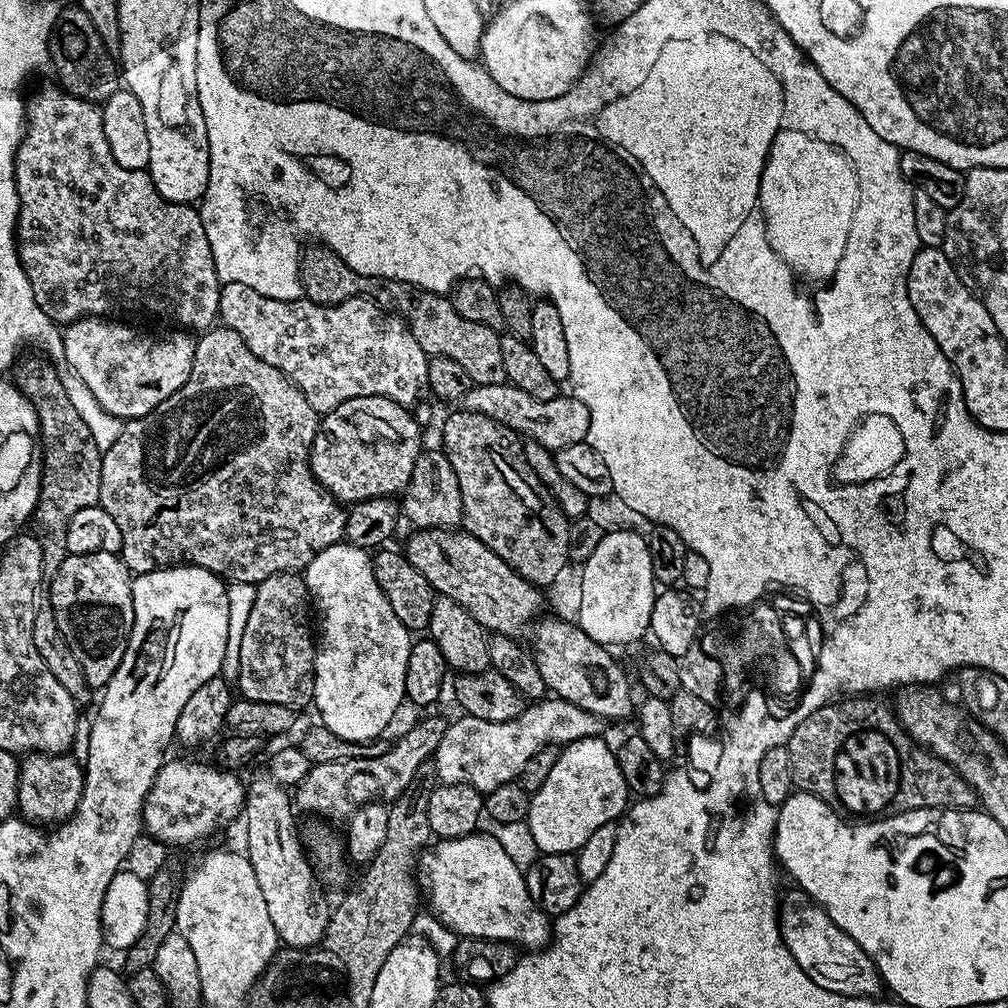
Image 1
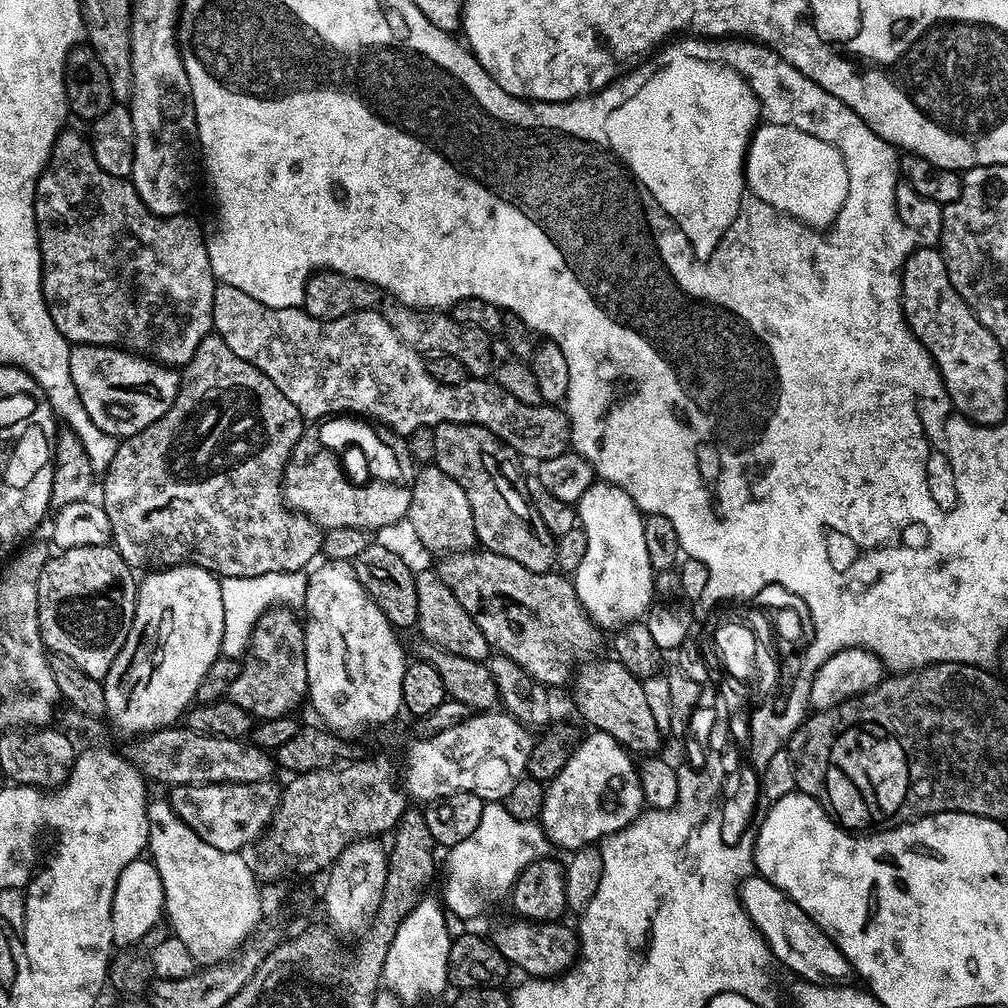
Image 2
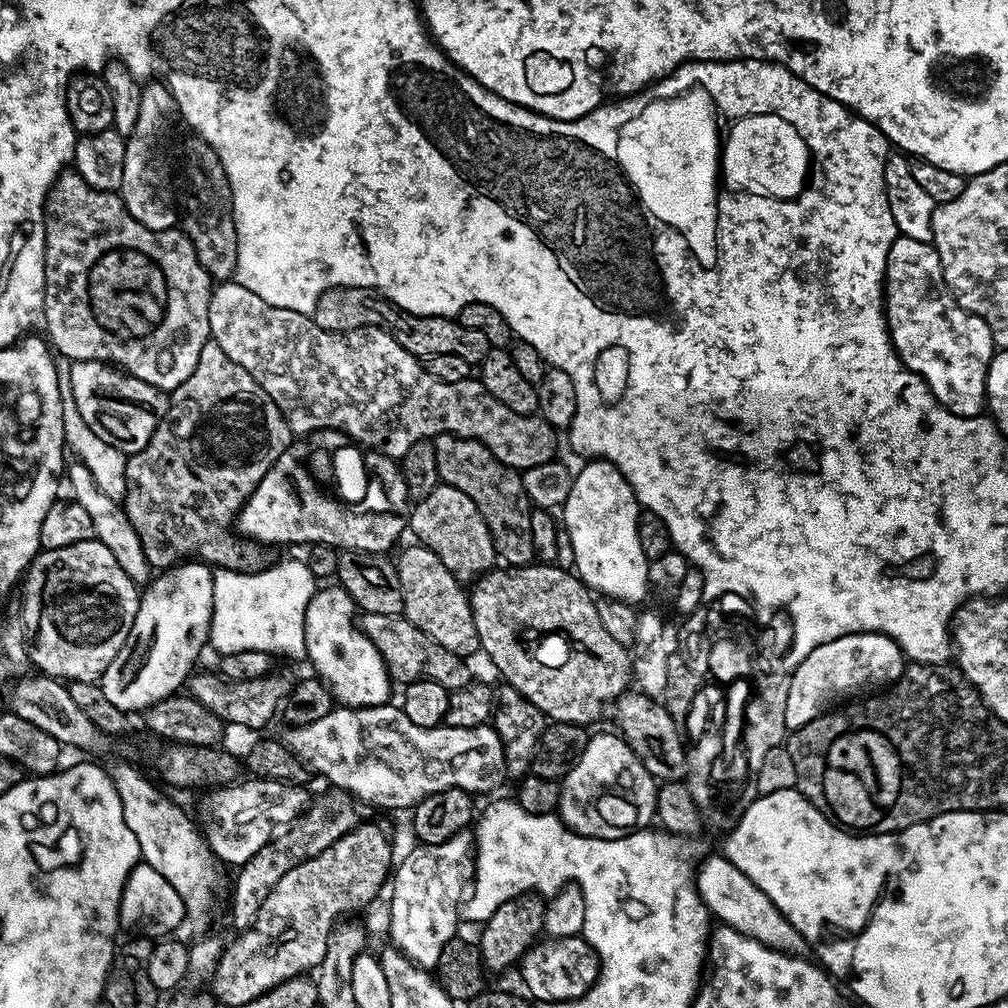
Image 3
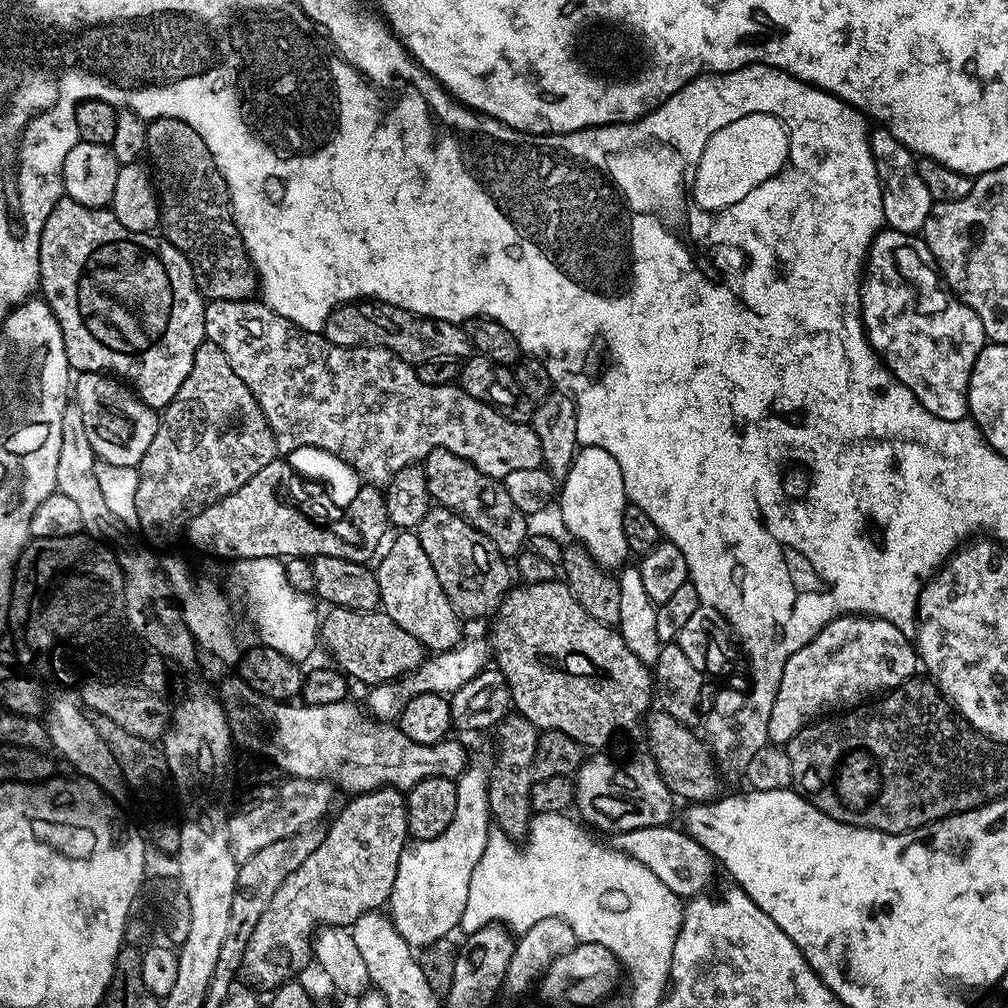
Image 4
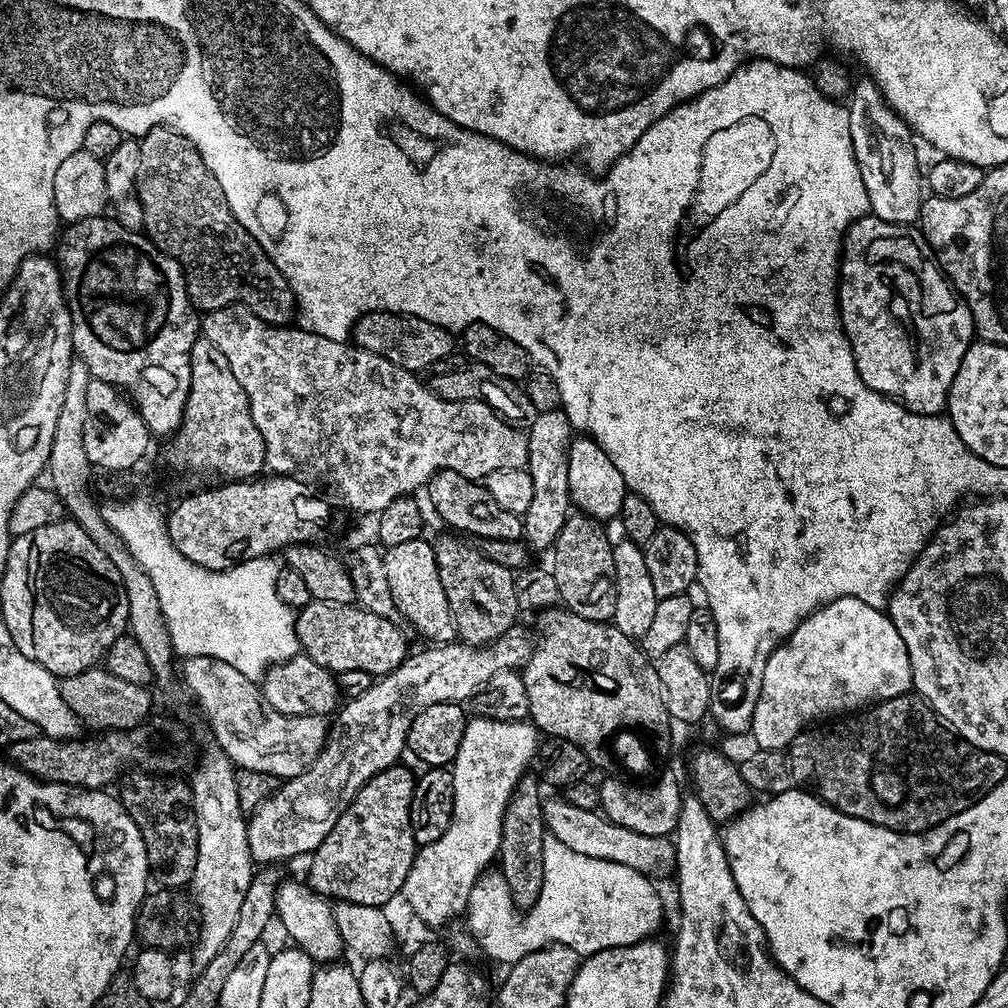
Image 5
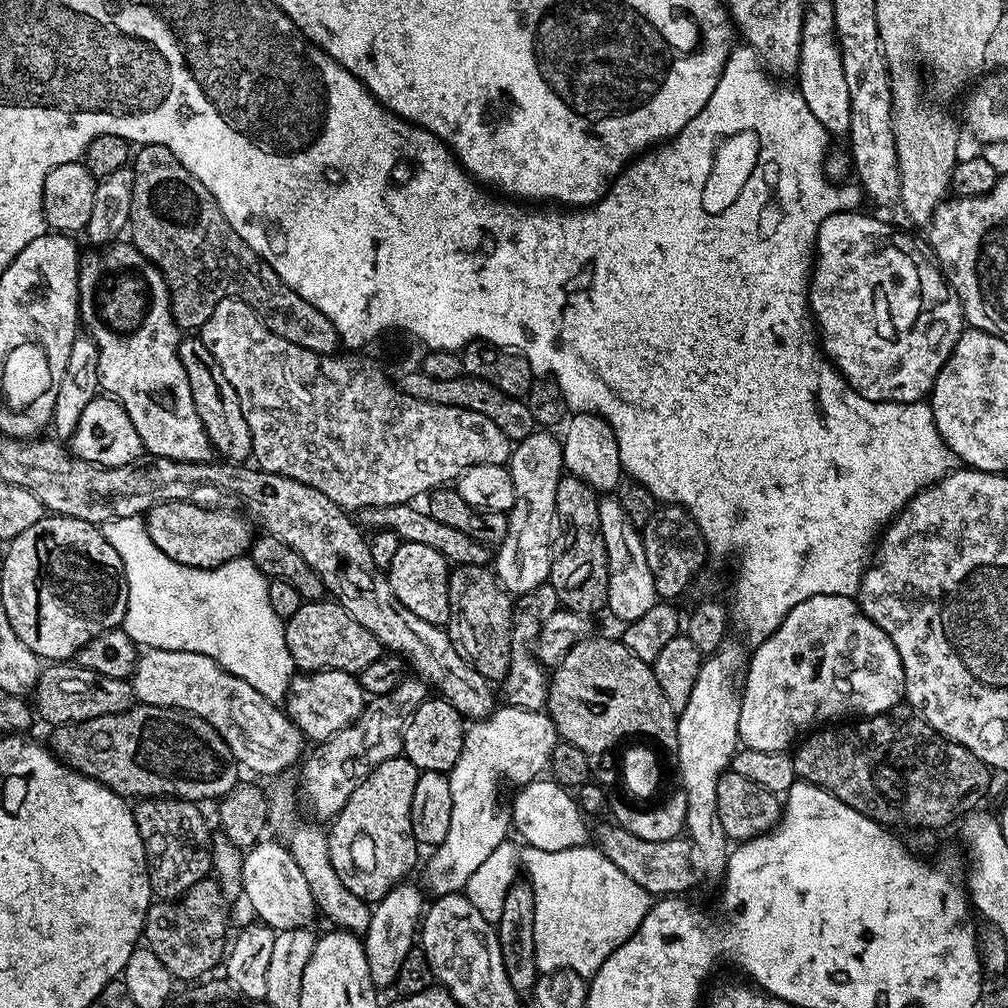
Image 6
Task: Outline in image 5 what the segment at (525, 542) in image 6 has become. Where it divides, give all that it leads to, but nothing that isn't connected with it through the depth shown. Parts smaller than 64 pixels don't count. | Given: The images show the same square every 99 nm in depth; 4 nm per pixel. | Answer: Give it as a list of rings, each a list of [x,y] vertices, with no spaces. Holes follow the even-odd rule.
[[[562,408],[537,413],[527,429],[526,467],[534,485],[534,497],[529,509],[523,514],[523,537],[531,549],[547,551],[557,538],[571,510],[569,494],[569,446],[574,438],[574,429]]]

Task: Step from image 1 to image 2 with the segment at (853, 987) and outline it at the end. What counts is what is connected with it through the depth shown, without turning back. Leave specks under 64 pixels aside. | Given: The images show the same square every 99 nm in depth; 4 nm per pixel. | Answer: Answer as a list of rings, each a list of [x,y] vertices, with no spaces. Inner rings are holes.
[[[745,876],[738,884],[738,895],[746,914],[757,930],[764,935],[764,941],[773,957],[780,960],[792,972],[800,975],[801,981],[825,986],[840,986],[847,976],[853,975],[852,963],[838,950],[838,946],[822,929],[809,918],[782,890],[778,890],[765,876]]]

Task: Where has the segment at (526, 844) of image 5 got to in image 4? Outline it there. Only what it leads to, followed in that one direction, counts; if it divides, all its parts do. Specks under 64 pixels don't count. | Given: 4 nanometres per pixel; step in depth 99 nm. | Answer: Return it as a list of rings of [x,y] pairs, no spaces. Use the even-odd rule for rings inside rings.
[[[510,714],[495,729],[496,744],[500,753],[496,756],[496,772],[491,773],[488,786],[488,809],[492,811],[495,825],[512,840],[523,841],[528,834],[529,821],[534,813],[531,806],[531,788],[534,774],[534,750],[538,729],[526,717]]]

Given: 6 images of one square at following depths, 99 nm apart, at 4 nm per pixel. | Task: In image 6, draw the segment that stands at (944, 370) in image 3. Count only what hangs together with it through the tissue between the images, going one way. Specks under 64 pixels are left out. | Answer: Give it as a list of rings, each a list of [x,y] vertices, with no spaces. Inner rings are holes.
[[[860,210],[830,214],[820,223],[816,232],[814,245],[814,267],[810,277],[810,312],[822,341],[822,352],[835,364],[841,376],[858,395],[867,400],[891,402],[894,404],[915,404],[923,401],[931,393],[934,382],[942,370],[942,366],[950,358],[961,332],[965,331],[964,312],[960,309],[960,299],[956,297],[944,273],[927,255],[920,253],[920,248],[904,232],[895,232],[888,224],[875,220],[872,216],[863,216]]]

